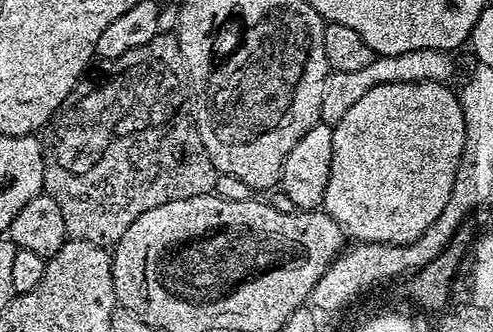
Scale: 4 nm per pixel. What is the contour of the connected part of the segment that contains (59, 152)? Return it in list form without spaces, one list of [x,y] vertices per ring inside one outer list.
[[[160,32],[148,44],[101,65],[94,75],[83,77],[48,123],[44,190],[60,204],[64,228],[73,241],[113,248],[144,212],[172,200],[214,193],[219,173],[198,131],[190,72],[173,33]]]

